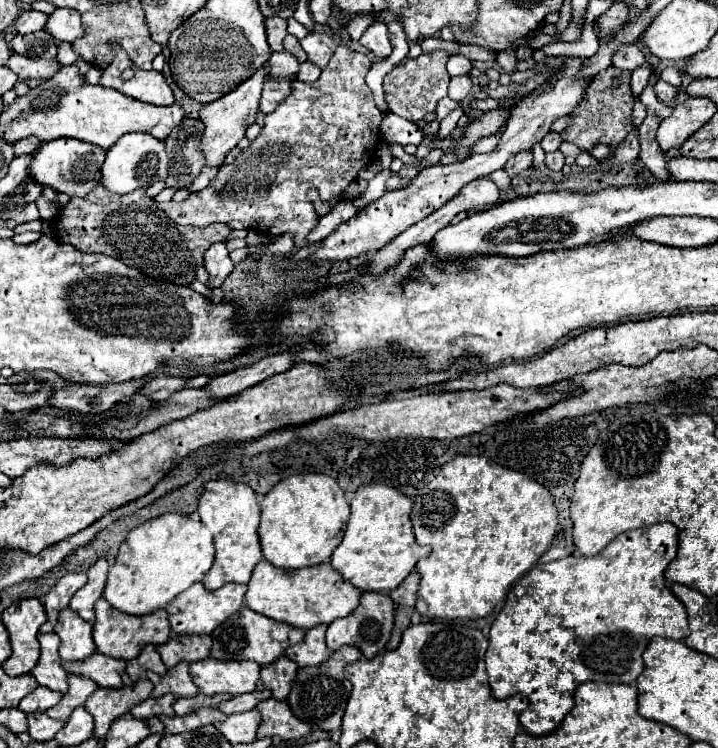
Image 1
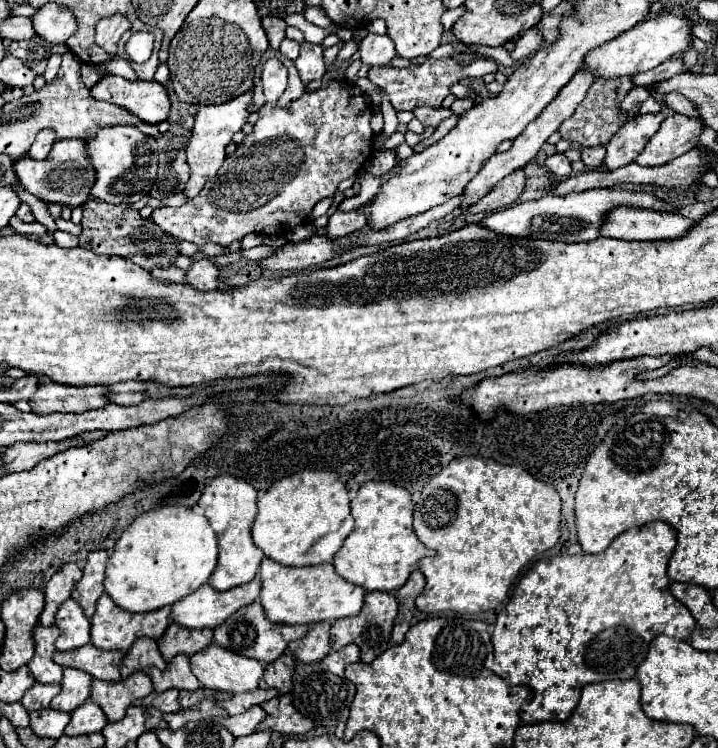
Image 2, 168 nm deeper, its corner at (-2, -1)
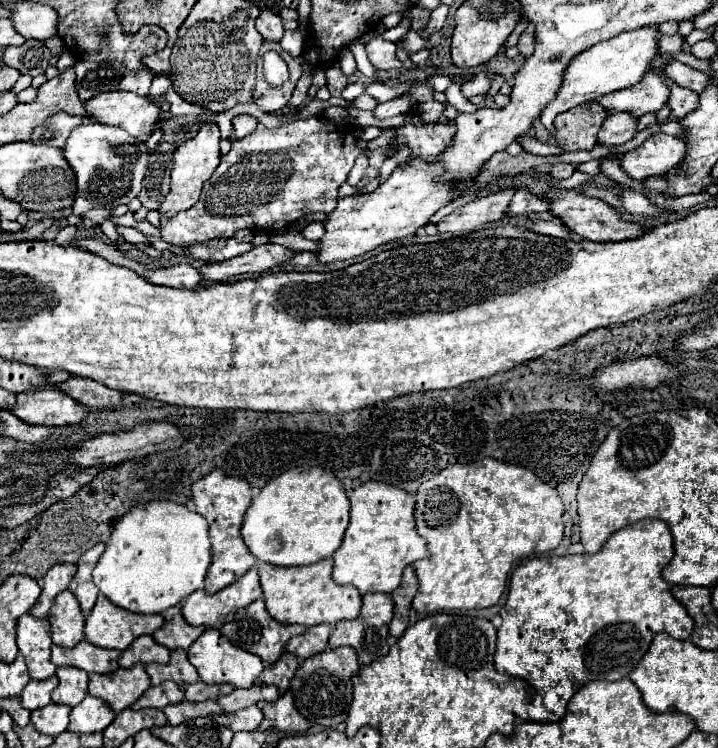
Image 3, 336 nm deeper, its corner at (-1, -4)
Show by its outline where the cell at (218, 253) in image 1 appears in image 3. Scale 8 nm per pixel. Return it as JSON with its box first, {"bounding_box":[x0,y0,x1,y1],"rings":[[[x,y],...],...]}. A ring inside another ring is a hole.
{"bounding_box":[144,264,202,290],"rings":[[[188,264],[170,266],[164,270],[150,270],[148,274],[144,274],[144,278],[150,280],[152,284],[170,286],[170,288],[188,288],[188,290],[196,290],[202,282],[202,276],[198,274],[198,270]]]}

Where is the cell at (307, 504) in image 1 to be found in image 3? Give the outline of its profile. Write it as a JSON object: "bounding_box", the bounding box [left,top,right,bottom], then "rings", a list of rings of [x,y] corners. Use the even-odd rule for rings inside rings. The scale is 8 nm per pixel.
{"bounding_box":[242,466,350,566],"rings":[[[317,466],[295,467],[270,480],[246,510],[242,538],[250,552],[276,566],[306,566],[330,558],[342,544],[350,520],[348,496],[330,472]]]}

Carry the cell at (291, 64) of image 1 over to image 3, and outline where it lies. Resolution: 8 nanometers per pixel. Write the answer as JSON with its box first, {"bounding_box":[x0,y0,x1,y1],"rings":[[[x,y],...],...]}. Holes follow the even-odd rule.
{"bounding_box":[280,30,306,58],"rings":[[[300,30],[296,32],[284,32],[282,40],[280,40],[280,46],[284,52],[288,52],[292,58],[298,58],[304,54],[306,50],[306,40],[304,40],[304,34]]]}

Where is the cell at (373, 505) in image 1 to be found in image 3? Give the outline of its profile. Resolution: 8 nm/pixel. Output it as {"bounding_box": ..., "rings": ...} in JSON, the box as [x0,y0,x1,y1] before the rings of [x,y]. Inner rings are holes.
{"bounding_box":[332,482,430,594],"rings":[[[368,482],[350,494],[350,504],[350,526],[342,546],[334,552],[332,578],[336,584],[356,586],[360,594],[390,594],[394,588],[398,588],[402,572],[408,564],[430,556],[426,542],[414,528],[414,498],[396,486]]]}

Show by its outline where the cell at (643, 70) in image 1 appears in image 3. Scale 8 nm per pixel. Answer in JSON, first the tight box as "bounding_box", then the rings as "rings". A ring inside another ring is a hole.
{"bounding_box":[598,112,638,146],"rings":[[[628,112],[612,114],[604,120],[604,124],[598,132],[598,144],[606,144],[606,146],[624,144],[634,138],[636,128],[638,128],[636,116],[628,116]]]}

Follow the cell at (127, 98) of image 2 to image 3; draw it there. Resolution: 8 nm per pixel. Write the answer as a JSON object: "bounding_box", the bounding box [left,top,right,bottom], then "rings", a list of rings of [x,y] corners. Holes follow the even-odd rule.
{"bounding_box":[84,92,160,142],"rings":[[[102,92],[86,100],[84,106],[96,122],[120,126],[140,142],[150,138],[152,126],[160,120],[160,106],[150,102],[148,96],[136,96],[134,92]]]}

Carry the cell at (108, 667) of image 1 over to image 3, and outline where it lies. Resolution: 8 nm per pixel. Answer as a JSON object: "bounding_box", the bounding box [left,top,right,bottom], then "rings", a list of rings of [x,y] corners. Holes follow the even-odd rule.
{"bounding_box":[52,640,118,674],"rings":[[[82,640],[74,648],[52,646],[52,662],[56,666],[74,666],[88,674],[112,674],[118,668],[118,650],[104,650]]]}

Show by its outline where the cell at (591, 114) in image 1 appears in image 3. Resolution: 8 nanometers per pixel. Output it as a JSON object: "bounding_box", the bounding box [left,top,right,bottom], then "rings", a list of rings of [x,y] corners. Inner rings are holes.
{"bounding_box":[554,100,604,152],"rings":[[[596,100],[592,104],[580,104],[580,108],[572,108],[572,112],[562,112],[554,120],[558,132],[556,144],[564,152],[592,150],[604,120],[604,108],[600,108]]]}

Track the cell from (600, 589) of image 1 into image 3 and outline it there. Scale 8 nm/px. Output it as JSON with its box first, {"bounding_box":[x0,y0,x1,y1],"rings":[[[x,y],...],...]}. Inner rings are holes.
{"bounding_box":[494,520,694,722],"rings":[[[640,520],[636,524],[630,524],[618,532],[614,532],[608,542],[604,544],[604,548],[596,554],[578,554],[578,556],[550,556],[550,558],[530,558],[524,564],[520,564],[512,578],[510,578],[510,592],[508,592],[508,600],[506,606],[502,608],[500,616],[502,616],[502,626],[498,628],[498,646],[496,646],[496,654],[494,654],[494,666],[498,672],[516,676],[526,680],[536,696],[534,696],[534,704],[536,708],[530,708],[530,720],[534,722],[558,722],[564,714],[566,714],[566,706],[570,702],[570,698],[574,696],[574,692],[588,680],[622,680],[626,678],[634,666],[640,662],[640,658],[646,654],[654,634],[658,632],[666,632],[676,640],[690,640],[690,634],[694,630],[694,620],[690,618],[690,614],[686,612],[686,608],[672,596],[670,586],[662,580],[662,568],[672,560],[674,556],[674,542],[672,542],[672,534],[666,522],[662,520]]]}

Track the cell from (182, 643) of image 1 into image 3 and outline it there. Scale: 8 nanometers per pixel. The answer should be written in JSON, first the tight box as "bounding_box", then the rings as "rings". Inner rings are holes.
{"bounding_box":[152,606,206,650],"rings":[[[180,606],[176,608],[170,608],[168,612],[164,612],[164,626],[152,634],[152,638],[166,646],[168,650],[176,650],[176,648],[184,648],[188,650],[190,644],[196,642],[196,638],[206,630],[204,626],[190,626],[182,612],[180,612]]]}

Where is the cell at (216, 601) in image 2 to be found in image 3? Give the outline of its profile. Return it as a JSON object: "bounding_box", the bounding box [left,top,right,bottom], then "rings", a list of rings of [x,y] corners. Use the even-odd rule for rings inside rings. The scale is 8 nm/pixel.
{"bounding_box":[182,568,262,628],"rings":[[[258,568],[248,570],[240,580],[222,588],[216,594],[206,594],[204,590],[194,592],[182,606],[184,620],[192,626],[222,628],[238,608],[244,608],[262,596]]]}

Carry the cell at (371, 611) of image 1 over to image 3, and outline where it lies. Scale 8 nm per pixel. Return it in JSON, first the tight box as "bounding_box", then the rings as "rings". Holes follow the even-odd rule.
{"bounding_box":[328,592,394,666],"rings":[[[380,592],[364,594],[364,604],[362,604],[360,616],[354,620],[348,620],[348,622],[338,622],[328,640],[328,648],[336,650],[340,646],[352,646],[356,650],[358,662],[362,666],[386,656],[388,654],[388,642],[386,642],[388,640],[388,624],[392,620],[392,610],[394,610],[394,602],[392,602],[390,594],[380,594]]]}

